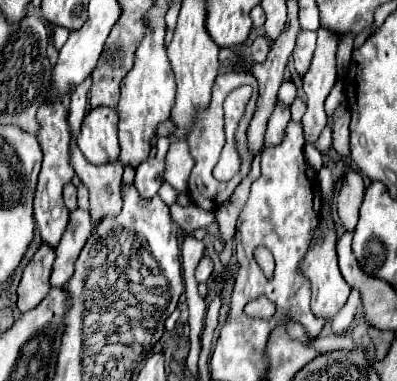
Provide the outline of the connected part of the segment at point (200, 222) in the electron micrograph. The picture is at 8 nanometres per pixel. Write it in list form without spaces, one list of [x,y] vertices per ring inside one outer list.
[[[175,202],[171,206],[171,216],[179,224],[181,232],[187,234],[191,234],[197,228],[207,228],[215,222],[215,212],[203,212],[203,208],[195,208],[195,204],[181,206],[179,202]]]

